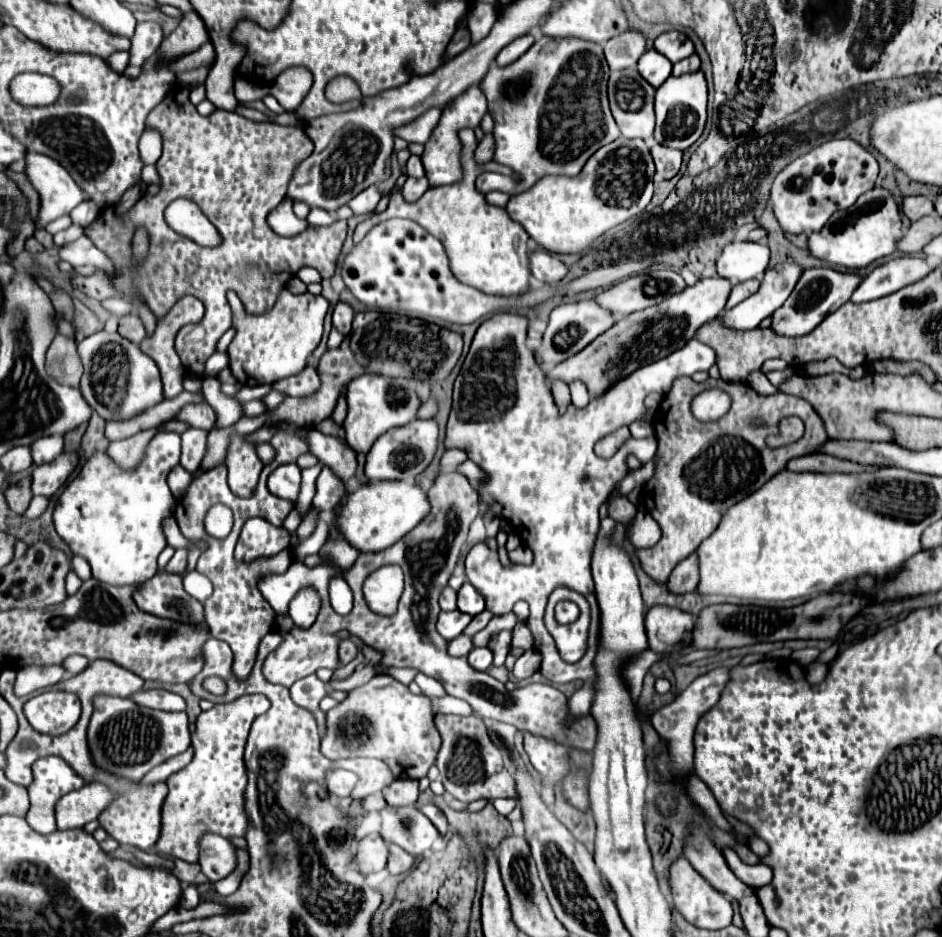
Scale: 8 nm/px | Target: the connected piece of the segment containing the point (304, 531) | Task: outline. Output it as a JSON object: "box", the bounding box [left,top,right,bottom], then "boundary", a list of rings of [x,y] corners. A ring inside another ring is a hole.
{"box":[295,508,319,540],"boundary":[[[313,508],[313,512],[311,512],[309,516],[305,516],[305,518],[303,518],[301,526],[299,526],[299,528],[297,528],[297,532],[295,532],[295,534],[297,534],[297,536],[301,538],[301,540],[305,540],[305,538],[307,538],[307,536],[309,536],[309,534],[313,532],[313,528],[315,528],[315,518],[317,518],[317,514],[319,514],[319,512],[317,512],[317,510]]]}

